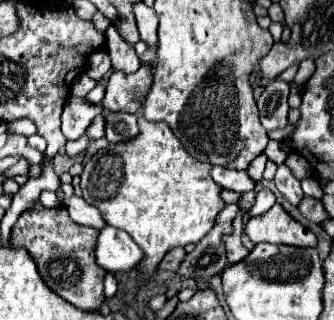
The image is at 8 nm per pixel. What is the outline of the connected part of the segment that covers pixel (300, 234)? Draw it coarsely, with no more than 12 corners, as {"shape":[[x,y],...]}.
{"shape":[[279,203],[251,217],[253,243],[317,247],[317,237]]}

